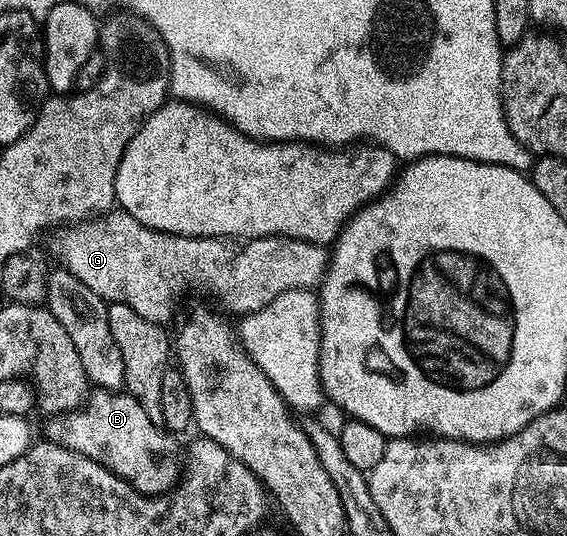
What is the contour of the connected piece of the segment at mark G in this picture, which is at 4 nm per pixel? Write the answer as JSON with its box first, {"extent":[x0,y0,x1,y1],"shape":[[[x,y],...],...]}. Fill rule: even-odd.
{"extent":[52,209,330,325],"shape":[[[123,209],[105,211],[104,214],[86,219],[82,223],[65,225],[52,237],[52,251],[60,258],[59,266],[74,273],[74,277],[78,277],[78,281],[82,281],[86,289],[98,293],[98,297],[107,304],[130,305],[130,309],[146,317],[146,321],[161,325],[168,325],[171,321],[172,314],[176,311],[176,302],[183,291],[201,291],[202,294],[217,299],[225,307],[225,312],[233,311],[236,317],[253,315],[270,305],[270,301],[274,301],[274,297],[282,293],[319,288],[328,272],[330,258],[327,246],[307,243],[301,239],[285,239],[283,235],[241,241],[231,237],[195,239],[162,233],[142,225],[130,212]]]}

